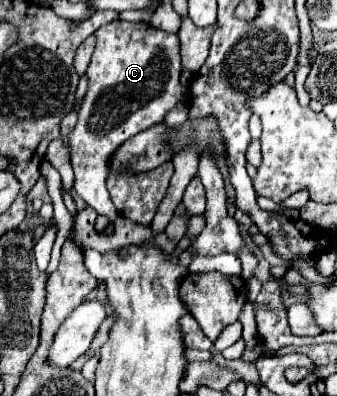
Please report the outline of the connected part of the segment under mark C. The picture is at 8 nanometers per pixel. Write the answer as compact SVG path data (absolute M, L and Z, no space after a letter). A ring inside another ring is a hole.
M112 21L102 25L96 33L96 49L92 53L92 61L88 65L88 91L84 97L84 103L78 109L78 121L76 127L68 135L70 153L72 153L72 167L74 167L74 191L98 213L114 221L118 217L118 211L114 203L108 197L106 189L106 177L108 177L108 165L106 159L122 141L130 139L134 133L144 131L164 119L164 115L176 107L176 103L186 99L186 89L180 85L180 73L182 65L178 61L178 35L164 33L160 29L154 29L148 23L128 23L128 21Z

